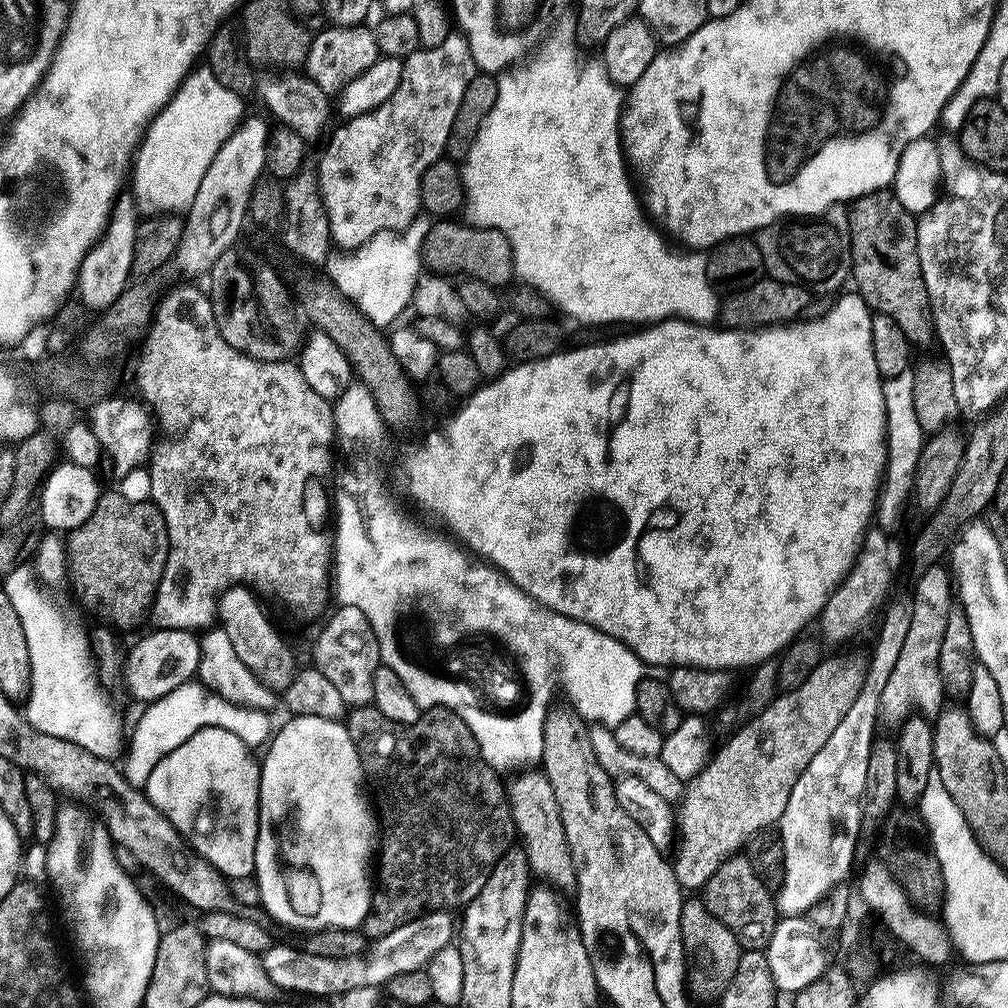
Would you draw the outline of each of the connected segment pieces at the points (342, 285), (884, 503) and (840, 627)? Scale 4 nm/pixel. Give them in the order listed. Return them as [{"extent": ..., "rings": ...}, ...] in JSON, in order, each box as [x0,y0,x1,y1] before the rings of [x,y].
[{"extent":[331,214,429,325],"rings":[[[421,214],[407,228],[398,232],[380,232],[351,254],[340,254],[344,256],[331,261],[332,276],[336,279],[335,287],[356,305],[372,324],[391,325],[391,320],[404,307],[409,307],[416,280],[422,275],[420,248],[424,245],[429,227],[429,217]]]},{"extent":[874,370,926,530],"rings":[[[909,370],[897,376],[887,377],[884,386],[884,413],[886,414],[886,467],[882,487],[878,493],[874,520],[881,529],[889,530],[900,520],[904,503],[913,495],[912,479],[916,476],[916,463],[922,460],[926,433],[918,426],[918,414],[914,414],[914,378]]]},{"extent":[818,527,892,645],"rings":[[[869,527],[860,553],[856,556],[855,566],[820,611],[818,625],[820,624],[820,632],[824,635],[825,645],[840,644],[843,640],[850,639],[876,611],[881,611],[882,605],[889,599],[892,564],[888,561],[888,540],[883,535],[887,536],[879,527]]]}]

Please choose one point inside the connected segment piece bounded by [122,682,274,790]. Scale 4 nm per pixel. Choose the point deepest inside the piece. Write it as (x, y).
(168, 721)

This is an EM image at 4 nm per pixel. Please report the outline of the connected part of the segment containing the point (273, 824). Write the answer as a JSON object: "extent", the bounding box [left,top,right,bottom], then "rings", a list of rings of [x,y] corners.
{"extent":[254,716,378,929],"rings":[[[292,716],[284,729],[277,731],[267,745],[268,753],[262,756],[260,770],[260,829],[256,843],[256,870],[254,881],[260,887],[260,900],[268,907],[272,916],[280,915],[284,920],[293,920],[300,928],[356,928],[359,929],[372,905],[374,880],[368,877],[368,867],[373,867],[374,853],[378,848],[378,820],[370,807],[365,792],[364,771],[360,768],[358,750],[350,738],[347,727],[337,720],[314,718],[313,716]]]}

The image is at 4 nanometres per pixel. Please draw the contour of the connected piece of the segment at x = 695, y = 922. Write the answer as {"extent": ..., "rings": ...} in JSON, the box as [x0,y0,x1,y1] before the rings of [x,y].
{"extent":[680,899,740,998],"rings":[[[685,899],[680,911],[680,940],[684,944],[684,954],[690,965],[690,984],[697,988],[704,996],[719,998],[723,996],[726,986],[734,978],[734,970],[738,970],[740,961],[740,943],[706,910],[703,899]]]}

